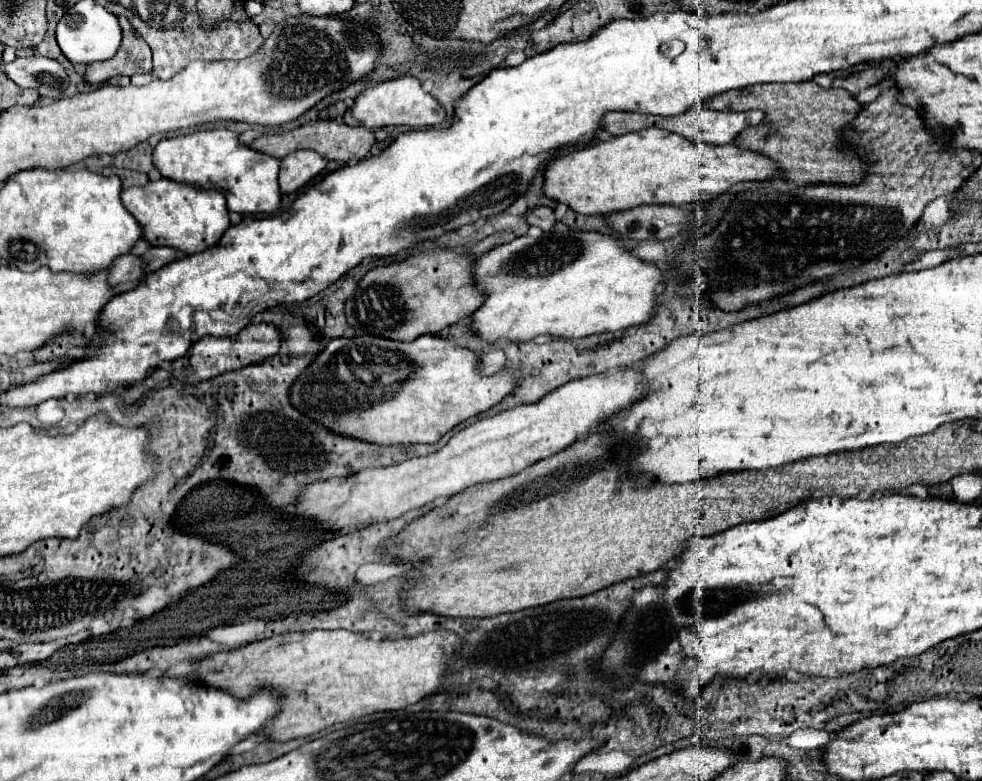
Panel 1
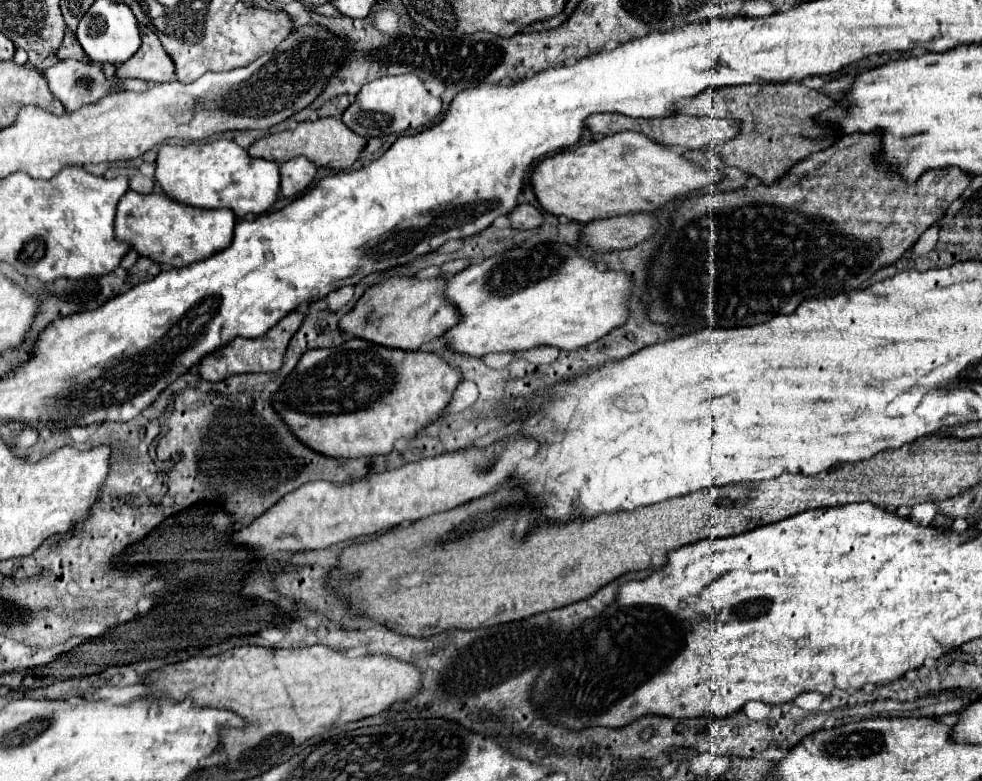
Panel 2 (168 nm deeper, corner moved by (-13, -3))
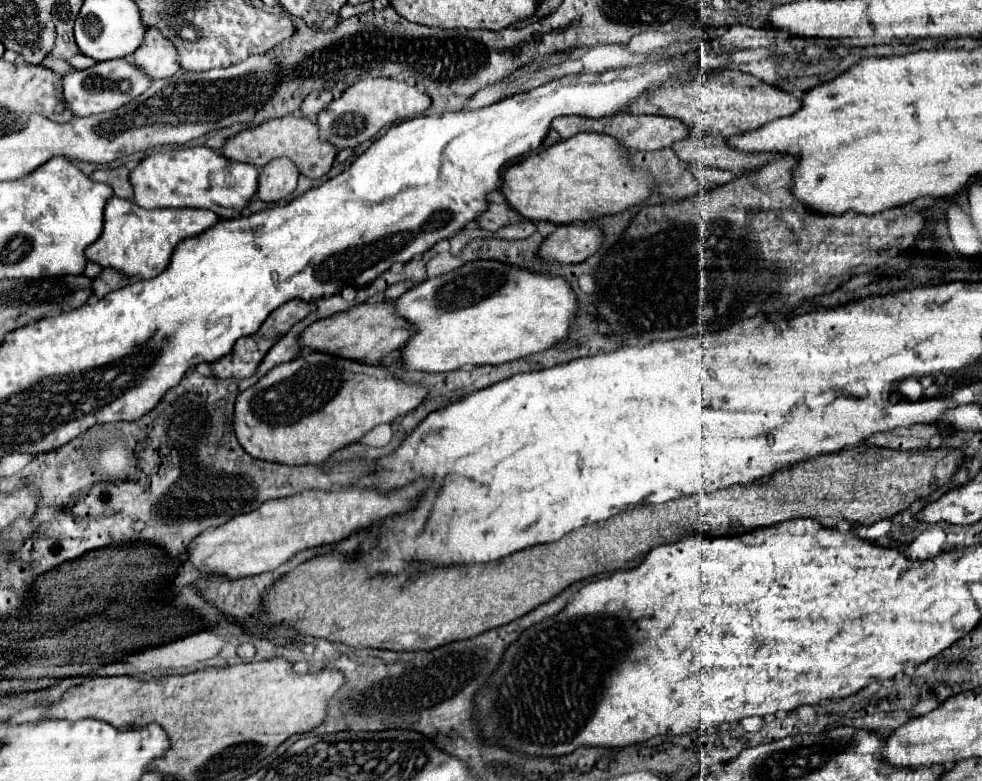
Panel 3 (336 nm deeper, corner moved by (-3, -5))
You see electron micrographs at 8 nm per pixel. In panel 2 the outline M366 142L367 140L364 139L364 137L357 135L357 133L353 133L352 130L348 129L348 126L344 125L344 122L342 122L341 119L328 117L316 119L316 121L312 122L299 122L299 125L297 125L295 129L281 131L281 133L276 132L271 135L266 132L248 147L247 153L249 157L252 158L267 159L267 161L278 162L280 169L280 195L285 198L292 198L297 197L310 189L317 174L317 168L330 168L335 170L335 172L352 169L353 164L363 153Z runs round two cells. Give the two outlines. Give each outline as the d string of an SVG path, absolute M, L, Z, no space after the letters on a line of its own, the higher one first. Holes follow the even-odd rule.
M335 117L320 118L316 121L303 121L299 122L299 125L293 130L281 131L281 133L273 133L272 135L268 132L264 133L263 136L254 141L250 147L248 147L247 153L249 157L267 159L267 161L278 162L279 164L286 163L289 159L293 157L307 157L308 160L312 161L316 168L330 168L335 170L335 172L347 171L352 169L353 164L357 161L360 155L365 149L367 140L361 135L353 133L352 130L348 129L347 125L341 119L336 119Z
M293 157L286 163L279 164L280 169L280 195L297 197L313 185L317 168L307 157Z

